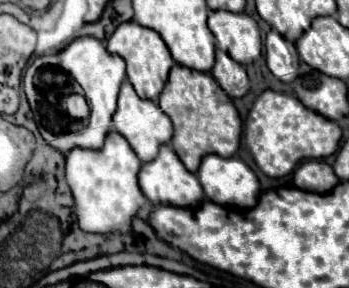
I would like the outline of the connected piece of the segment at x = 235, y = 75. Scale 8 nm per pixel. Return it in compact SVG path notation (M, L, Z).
M219 48L215 50L215 66L211 74L231 98L241 98L249 90L249 78L245 68L237 64L227 52L221 52Z

